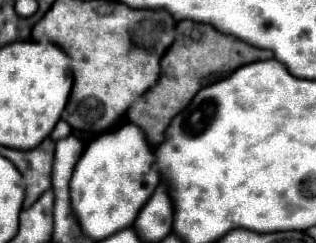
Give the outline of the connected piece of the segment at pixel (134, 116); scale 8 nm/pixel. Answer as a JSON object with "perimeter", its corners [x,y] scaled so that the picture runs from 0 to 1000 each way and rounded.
{"perimeter":[[[598,82],[566,91],[554,173],[535,189],[528,222],[509,239],[497,346],[478,354],[427,428],[402,444],[396,494],[408,510],[446,519],[472,601],[491,609],[497,593],[516,584],[516,543],[535,519],[535,494],[604,420],[604,403],[655,346],[649,329],[661,329],[680,296],[699,288],[699,313],[712,321],[718,305],[731,305],[737,288],[750,288],[769,263],[794,263],[813,247],[851,247],[851,239],[864,239],[864,214],[788,189],[737,148],[706,148],[687,123],[674,123],[668,107],[611,99]]]}

